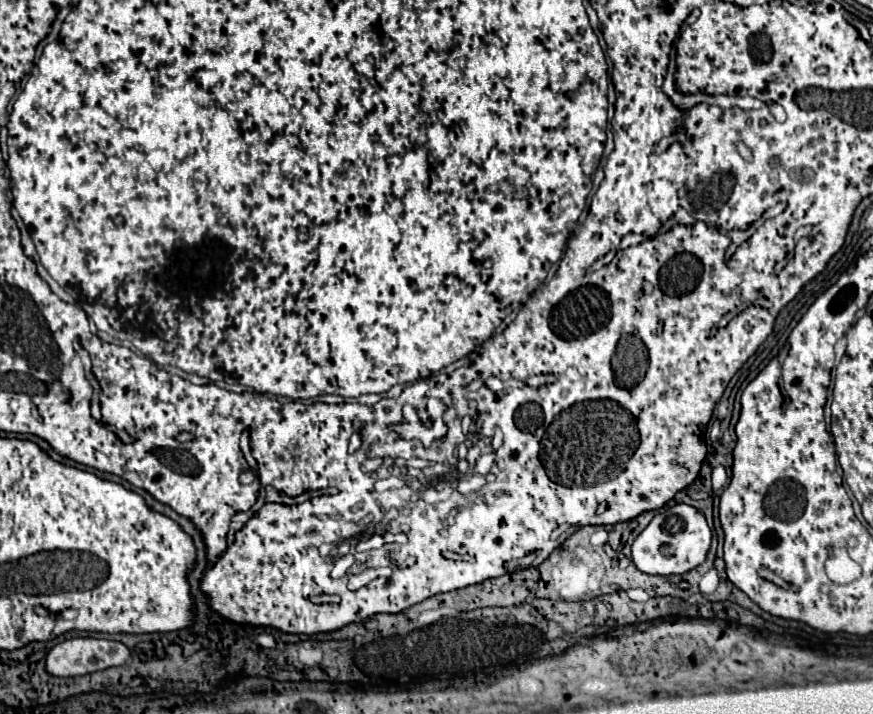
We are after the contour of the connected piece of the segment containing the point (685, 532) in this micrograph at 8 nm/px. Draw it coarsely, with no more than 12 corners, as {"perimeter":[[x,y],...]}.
{"perimeter":[[680,503],[632,543],[642,573],[676,575],[704,563],[712,531]]}

